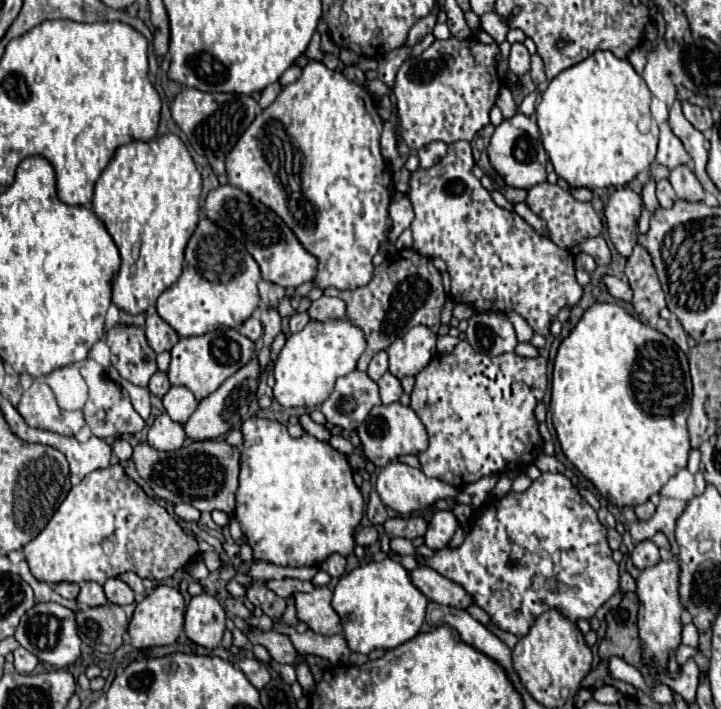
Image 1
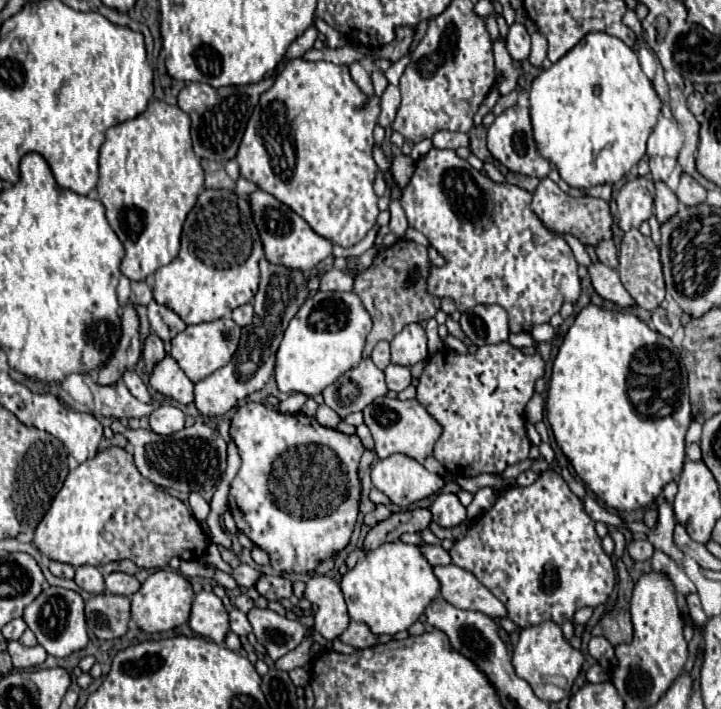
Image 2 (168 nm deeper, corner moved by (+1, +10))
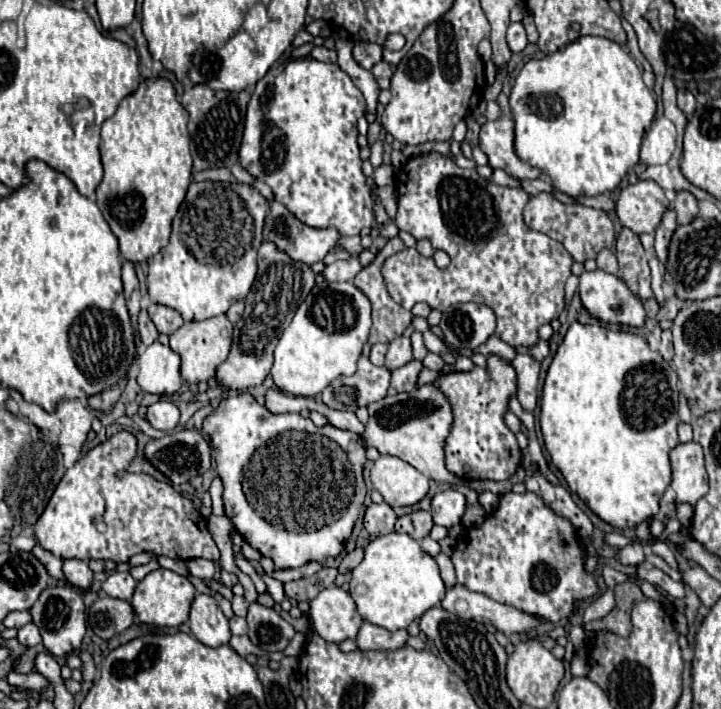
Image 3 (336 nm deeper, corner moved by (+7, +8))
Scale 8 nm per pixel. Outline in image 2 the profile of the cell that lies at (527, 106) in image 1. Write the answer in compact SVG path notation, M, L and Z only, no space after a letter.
M608 33L586 35L566 57L552 63L530 85L530 117L538 153L554 163L562 181L586 191L596 185L620 181L646 153L646 141L660 115L662 101L650 79L642 73L636 51Z

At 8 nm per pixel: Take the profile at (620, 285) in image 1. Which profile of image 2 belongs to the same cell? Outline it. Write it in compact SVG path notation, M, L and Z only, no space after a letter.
M592 263L588 267L588 275L592 279L594 291L602 299L612 301L618 307L632 307L632 305L636 305L636 301L630 297L630 293L620 283L620 277L618 277L616 269L612 269L608 265L602 265L602 263Z

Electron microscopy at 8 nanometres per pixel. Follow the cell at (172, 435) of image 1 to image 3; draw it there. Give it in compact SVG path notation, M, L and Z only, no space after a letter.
M158 401L148 407L146 419L158 431L172 431L172 429L176 429L176 425L180 421L180 411L170 401Z

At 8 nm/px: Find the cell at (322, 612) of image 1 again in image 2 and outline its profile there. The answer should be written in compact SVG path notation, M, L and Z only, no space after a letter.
M314 575L306 583L304 597L310 603L318 605L318 611L314 615L314 619L316 619L314 629L324 639L334 641L336 637L340 637L346 631L346 627L350 623L350 615L346 611L342 589L336 581L332 581L330 577L324 577L324 575Z

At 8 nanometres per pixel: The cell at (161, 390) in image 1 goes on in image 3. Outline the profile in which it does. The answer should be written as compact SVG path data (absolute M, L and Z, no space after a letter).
M146 309L140 311L140 315L138 315L138 323L140 323L138 329L140 329L140 339L142 339L142 343L144 343L144 345L152 345L152 343L158 339L158 331L156 331L154 323L148 319Z

